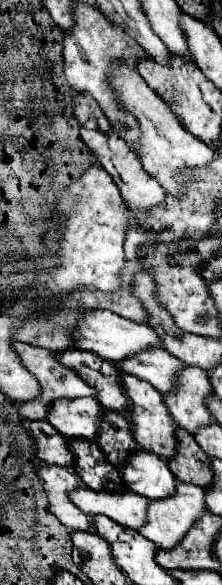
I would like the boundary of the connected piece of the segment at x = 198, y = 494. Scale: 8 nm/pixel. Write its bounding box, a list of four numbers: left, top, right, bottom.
[138,481,206,549]

